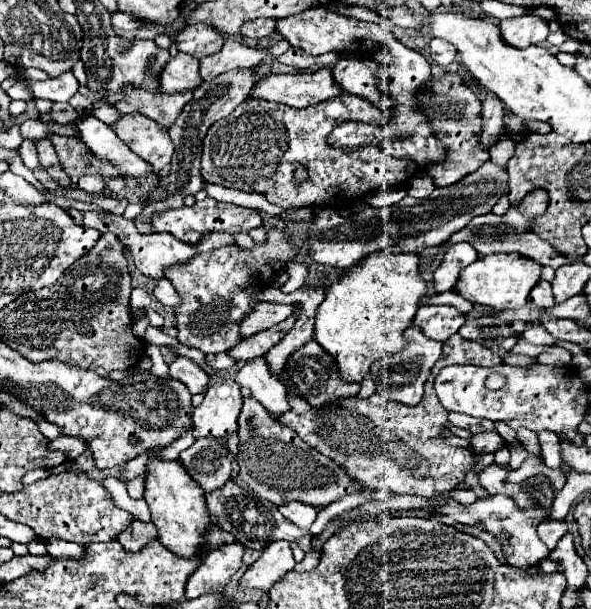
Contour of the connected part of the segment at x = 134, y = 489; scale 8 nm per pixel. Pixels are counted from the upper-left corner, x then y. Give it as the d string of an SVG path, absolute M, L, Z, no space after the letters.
M134 477L134 481L126 481L126 489L128 489L130 497L134 497L134 499L142 497L142 493L144 493L144 481L146 481L146 477Z

